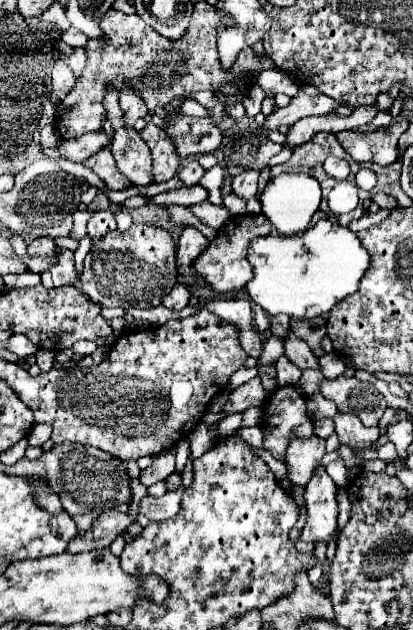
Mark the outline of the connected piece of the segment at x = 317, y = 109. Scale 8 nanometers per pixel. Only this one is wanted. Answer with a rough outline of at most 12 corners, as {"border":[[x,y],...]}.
{"border":[[301,86],[287,106],[265,118],[261,130],[293,126],[323,116],[341,102]]}

